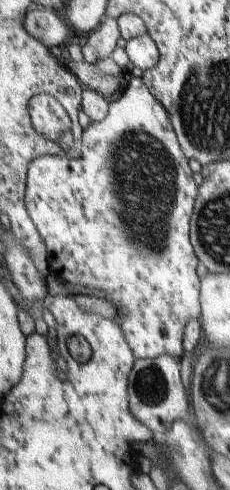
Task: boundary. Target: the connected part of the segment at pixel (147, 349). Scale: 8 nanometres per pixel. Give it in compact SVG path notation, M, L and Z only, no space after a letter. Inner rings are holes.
M132 77L121 95L117 100L110 103L110 110L107 114L107 117L100 122L92 122L89 127L84 129L83 139L77 144L77 149L71 154L68 158L64 158L62 155L47 154L47 157L38 157L33 164L30 165L30 171L28 173L27 179L27 191L26 191L26 208L27 213L30 213L31 219L35 222L45 245L47 246L47 255L49 258L49 267L51 267L51 273L56 278L60 278L63 282L69 283L71 285L83 286L85 288L92 288L101 290L107 295L104 295L105 301L109 301L111 305L115 308L116 317L115 321L119 322L121 329L127 334L127 341L130 341L131 349L134 349L135 357L138 360L142 359L155 359L156 357L161 357L162 355L171 355L171 357L176 357L179 360L183 356L183 333L185 333L185 325L191 321L191 319L200 319L202 316L202 282L199 279L199 273L197 273L197 267L199 267L199 258L198 253L195 253L195 248L193 243L191 243L191 221L193 218L193 209L195 209L195 199L199 195L199 185L195 183L195 177L193 177L193 171L189 167L189 159L185 157L185 151L183 151L182 145L179 143L178 133L175 133L173 129L173 123L171 123L170 113L167 113L167 109L163 107L163 103L159 101L158 97L155 97L154 93L151 93L151 90L145 83L143 79Z

